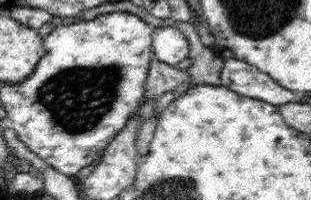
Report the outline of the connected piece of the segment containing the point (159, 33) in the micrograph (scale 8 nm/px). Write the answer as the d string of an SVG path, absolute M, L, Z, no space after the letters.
M158 26L152 33L153 53L161 63L174 66L189 56L187 36L174 26Z

